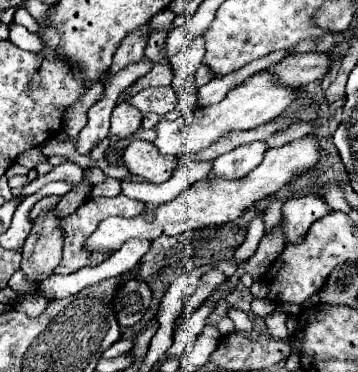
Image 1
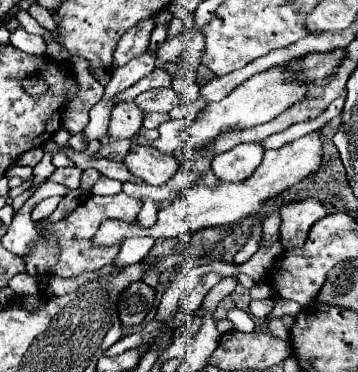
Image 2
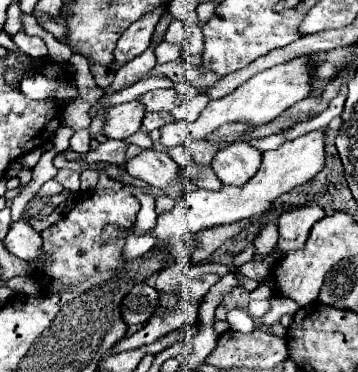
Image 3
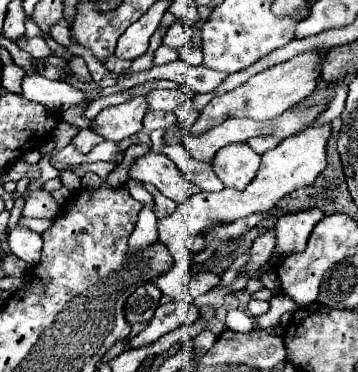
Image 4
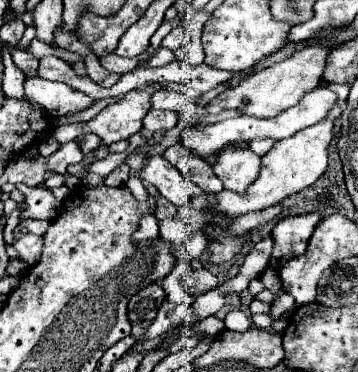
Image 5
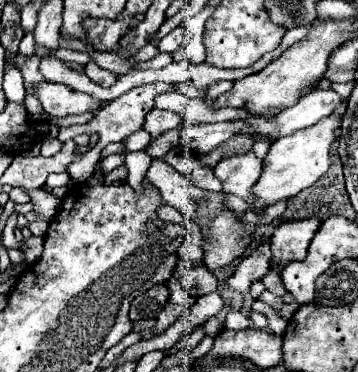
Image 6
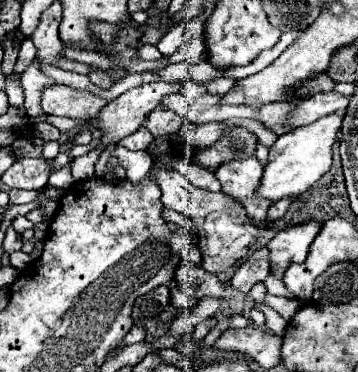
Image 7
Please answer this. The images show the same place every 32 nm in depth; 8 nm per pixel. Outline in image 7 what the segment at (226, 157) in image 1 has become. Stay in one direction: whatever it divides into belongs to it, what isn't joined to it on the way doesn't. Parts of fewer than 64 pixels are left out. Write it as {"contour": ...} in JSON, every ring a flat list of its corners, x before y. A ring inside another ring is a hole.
{"contour":[[244,156,224,162,214,174,222,182,224,194,244,200,244,208,248,216,254,218,256,226,268,226,266,210,270,208,270,204,260,204,260,200,256,200,256,184,262,176,262,164,256,156]]}

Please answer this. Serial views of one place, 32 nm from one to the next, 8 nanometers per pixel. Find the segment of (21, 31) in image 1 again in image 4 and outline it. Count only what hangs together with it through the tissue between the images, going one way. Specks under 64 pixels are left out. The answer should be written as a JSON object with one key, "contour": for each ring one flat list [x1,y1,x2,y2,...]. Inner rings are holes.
{"contour":[[21,36,16,41,16,44,18,44,22,50,30,53,32,57,38,60,52,54,52,51,46,44,45,40,40,36,35,36,29,39,25,39,24,36]]}

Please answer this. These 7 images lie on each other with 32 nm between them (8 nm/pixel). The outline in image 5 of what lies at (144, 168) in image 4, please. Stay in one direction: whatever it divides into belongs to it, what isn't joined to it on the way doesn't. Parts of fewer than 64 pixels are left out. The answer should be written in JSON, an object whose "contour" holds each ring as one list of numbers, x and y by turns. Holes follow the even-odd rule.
{"contour":[[154,154,148,156,138,172,140,180,156,186,160,190,160,194,174,202,176,206,180,204,188,204,188,200,192,200,192,196,198,196,202,190,192,184,190,180,186,180,180,170,176,166,172,166,164,156]]}

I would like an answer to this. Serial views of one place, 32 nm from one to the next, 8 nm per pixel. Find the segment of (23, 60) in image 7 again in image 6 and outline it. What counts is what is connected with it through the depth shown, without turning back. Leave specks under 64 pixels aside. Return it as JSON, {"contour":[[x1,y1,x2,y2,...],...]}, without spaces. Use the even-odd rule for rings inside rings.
{"contour":[[26,32,19,44,19,53,23,56,32,56,34,52,34,32]]}

